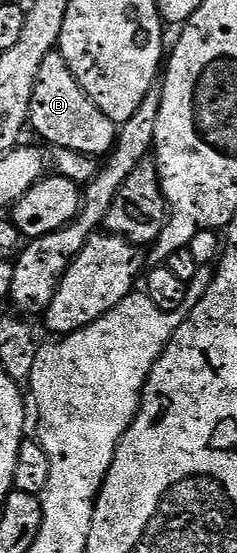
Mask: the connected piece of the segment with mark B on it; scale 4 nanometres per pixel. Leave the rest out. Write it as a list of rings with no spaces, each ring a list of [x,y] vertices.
[[[58,50],[46,54],[38,70],[38,82],[34,82],[34,98],[30,102],[30,128],[48,144],[57,149],[79,152],[81,156],[104,158],[116,146],[118,125],[82,90],[74,78],[66,58]]]

